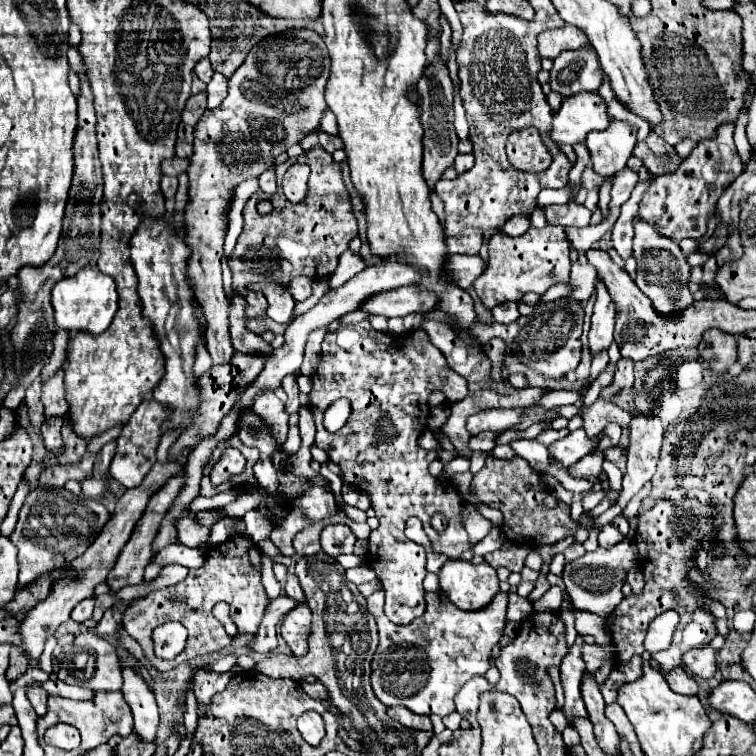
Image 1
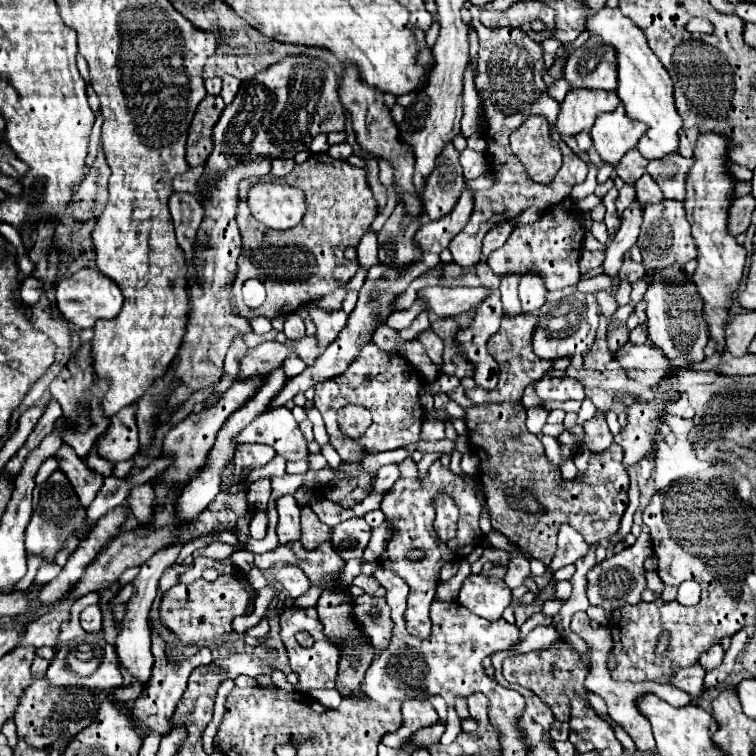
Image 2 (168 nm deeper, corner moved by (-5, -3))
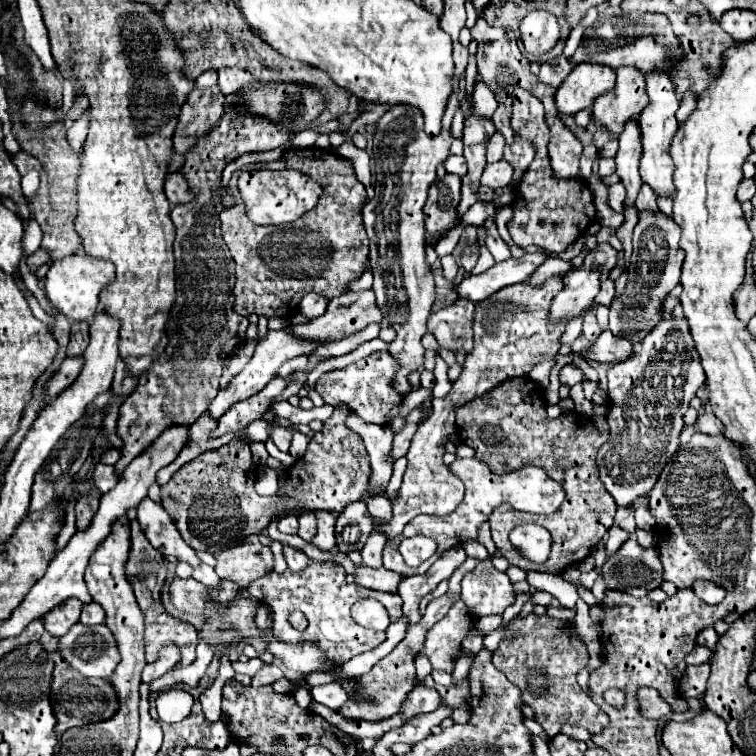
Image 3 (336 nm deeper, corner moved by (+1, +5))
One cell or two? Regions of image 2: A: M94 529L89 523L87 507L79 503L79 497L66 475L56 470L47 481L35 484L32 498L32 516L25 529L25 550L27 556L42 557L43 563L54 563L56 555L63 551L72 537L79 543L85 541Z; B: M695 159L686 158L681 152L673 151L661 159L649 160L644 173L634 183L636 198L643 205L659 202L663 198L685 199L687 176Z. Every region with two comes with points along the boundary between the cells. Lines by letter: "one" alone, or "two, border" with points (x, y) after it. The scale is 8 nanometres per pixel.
A: one
B: two, border (646, 173), (657, 184), (663, 197)

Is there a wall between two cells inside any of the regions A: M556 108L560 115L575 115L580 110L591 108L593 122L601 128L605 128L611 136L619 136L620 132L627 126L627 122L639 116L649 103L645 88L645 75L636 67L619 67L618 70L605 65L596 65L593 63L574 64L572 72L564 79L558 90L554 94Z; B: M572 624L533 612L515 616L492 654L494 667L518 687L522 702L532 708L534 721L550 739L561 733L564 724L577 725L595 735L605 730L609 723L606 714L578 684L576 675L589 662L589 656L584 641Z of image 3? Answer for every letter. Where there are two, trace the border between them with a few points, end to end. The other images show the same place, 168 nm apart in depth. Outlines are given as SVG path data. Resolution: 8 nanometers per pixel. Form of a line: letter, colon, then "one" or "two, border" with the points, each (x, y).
A: two, border (616, 70), (614, 85), (605, 93), (602, 93), (591, 107)
B: one

